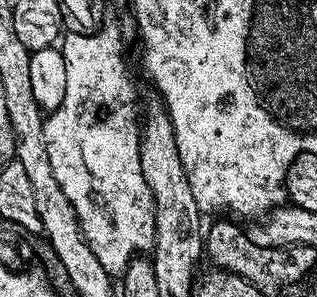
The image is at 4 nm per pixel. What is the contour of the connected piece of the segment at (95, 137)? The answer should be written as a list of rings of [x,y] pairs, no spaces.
[[[113,24],[88,34],[68,31],[60,49],[66,63],[66,93],[60,106],[45,119],[44,142],[52,173],[75,206],[85,241],[95,250],[95,258],[99,258],[103,270],[117,278],[138,254],[152,249],[155,238],[154,199],[139,161],[141,133],[135,84],[129,76],[121,32]]]

